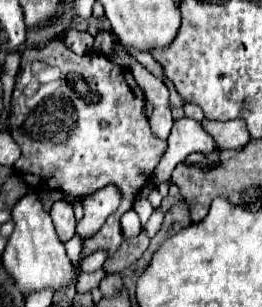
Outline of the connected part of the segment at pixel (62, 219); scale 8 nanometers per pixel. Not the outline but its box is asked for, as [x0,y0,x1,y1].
[50,200,76,242]

